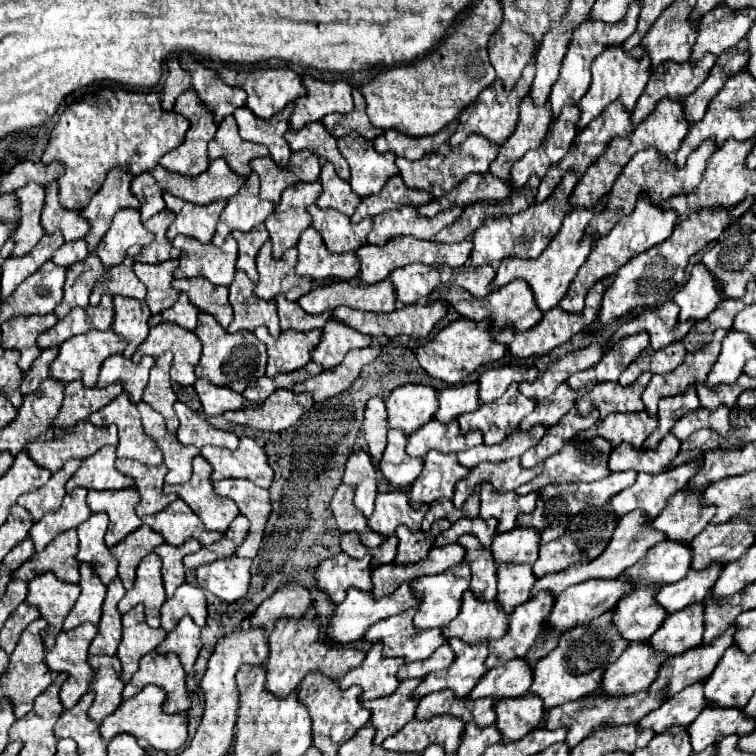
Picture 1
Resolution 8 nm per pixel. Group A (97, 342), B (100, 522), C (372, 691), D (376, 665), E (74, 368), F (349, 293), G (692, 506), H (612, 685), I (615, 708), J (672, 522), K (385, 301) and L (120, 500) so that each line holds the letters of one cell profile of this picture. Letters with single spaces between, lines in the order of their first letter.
A E
B
C D
F K
G J
H
I
L

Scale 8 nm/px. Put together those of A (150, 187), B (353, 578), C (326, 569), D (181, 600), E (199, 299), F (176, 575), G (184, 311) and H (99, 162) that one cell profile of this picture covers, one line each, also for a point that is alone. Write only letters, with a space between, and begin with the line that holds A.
A
B C
D
E
F
G
H

